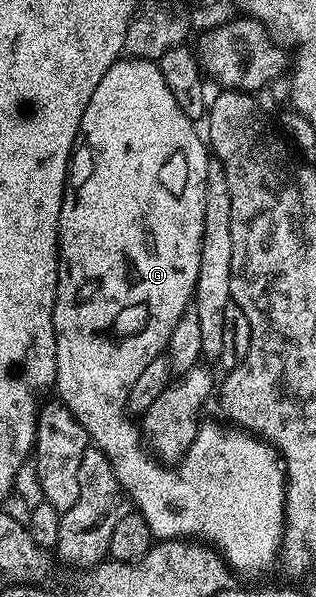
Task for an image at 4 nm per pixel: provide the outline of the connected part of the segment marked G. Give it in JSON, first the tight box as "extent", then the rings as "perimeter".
{"extent":[53,57,285,576],"perimeter":[[[122,57],[103,73],[103,81],[99,81],[95,93],[91,93],[91,101],[87,101],[87,109],[83,113],[83,121],[79,125],[77,140],[73,146],[73,156],[69,159],[69,176],[65,179],[65,196],[59,213],[57,226],[57,300],[53,306],[53,328],[57,334],[57,382],[60,402],[77,415],[79,425],[89,434],[92,446],[98,447],[111,461],[118,477],[125,475],[157,475],[157,483],[128,483],[123,487],[124,494],[133,498],[132,506],[143,516],[149,526],[150,536],[154,540],[192,539],[204,541],[223,553],[223,558],[238,576],[257,575],[269,566],[276,564],[279,552],[285,538],[285,475],[283,460],[277,450],[265,440],[256,435],[242,431],[240,427],[221,423],[202,422],[197,429],[195,441],[191,441],[189,450],[176,465],[166,465],[151,454],[148,446],[113,447],[113,431],[121,427],[121,422],[127,419],[129,394],[139,381],[139,373],[147,369],[149,362],[166,350],[167,340],[171,337],[171,329],[185,316],[187,308],[193,302],[193,290],[199,277],[199,253],[203,241],[203,205],[207,189],[207,165],[211,158],[207,150],[206,140],[196,131],[194,120],[179,109],[175,97],[171,97],[171,89],[167,89],[167,81],[163,81],[163,73],[156,62],[151,59],[134,59]]]}

